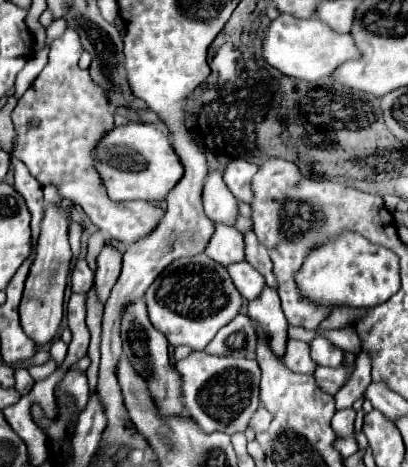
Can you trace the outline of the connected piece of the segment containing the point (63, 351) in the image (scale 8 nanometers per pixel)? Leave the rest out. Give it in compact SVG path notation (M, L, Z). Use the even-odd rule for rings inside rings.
M56 338L52 343L50 347L50 355L51 357L57 362L58 365L60 365L66 354L67 354L67 344L65 344L61 338Z

